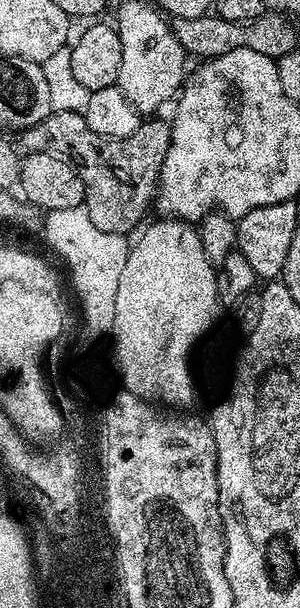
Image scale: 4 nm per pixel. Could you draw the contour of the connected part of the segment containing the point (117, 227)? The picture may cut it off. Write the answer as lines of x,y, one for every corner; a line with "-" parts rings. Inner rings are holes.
53,111
42,122
19,129
19,147
25,153
45,152
71,162
84,183
83,205
88,208
91,221
107,234
123,236
135,233
145,223
144,215
153,207
160,187
172,126
167,119
156,119
160,118
145,119
130,138
107,140
86,126
86,118
81,113

